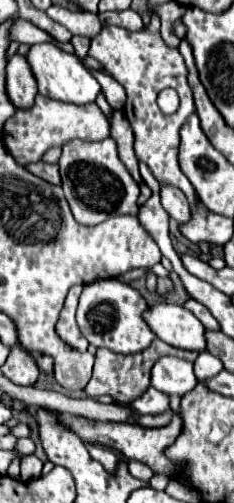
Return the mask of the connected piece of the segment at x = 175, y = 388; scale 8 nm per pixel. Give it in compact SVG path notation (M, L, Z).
M173 356L157 360L151 370L151 386L155 386L159 392L165 392L167 396L183 398L197 386L197 382L199 380L193 374L193 364Z

